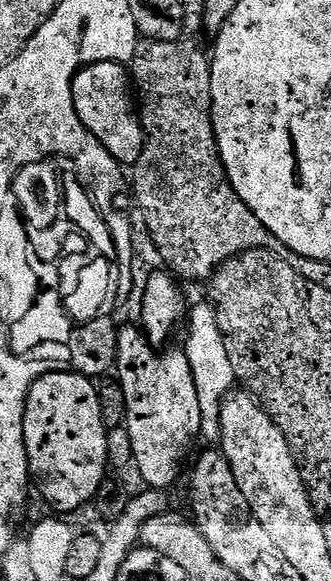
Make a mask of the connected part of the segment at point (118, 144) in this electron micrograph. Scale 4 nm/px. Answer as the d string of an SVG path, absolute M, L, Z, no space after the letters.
M113 62L88 64L86 68L81 68L75 73L74 79L69 84L69 95L75 103L77 118L81 118L83 127L95 135L98 147L100 149L103 147L115 160L139 162L143 160L145 128L141 123L140 113L133 103L132 92L128 69L122 64Z

